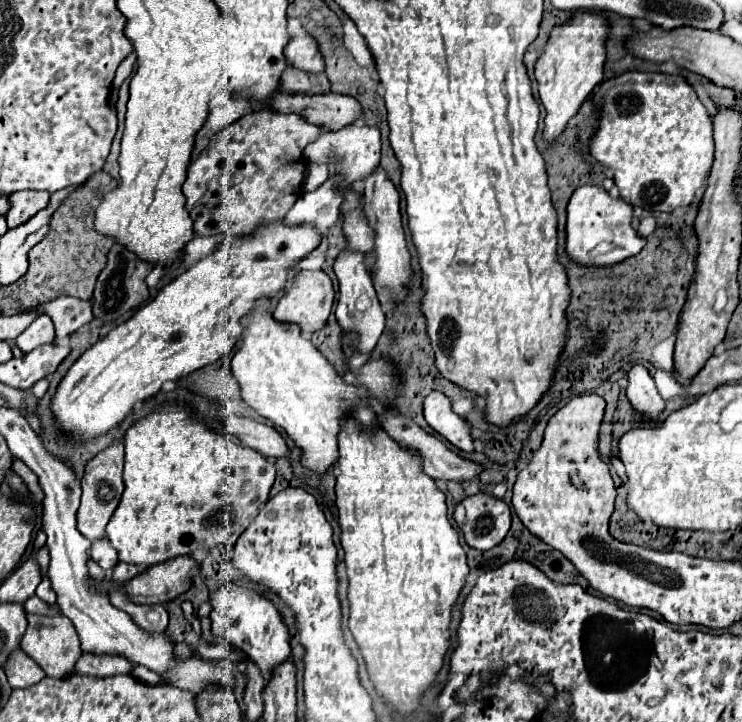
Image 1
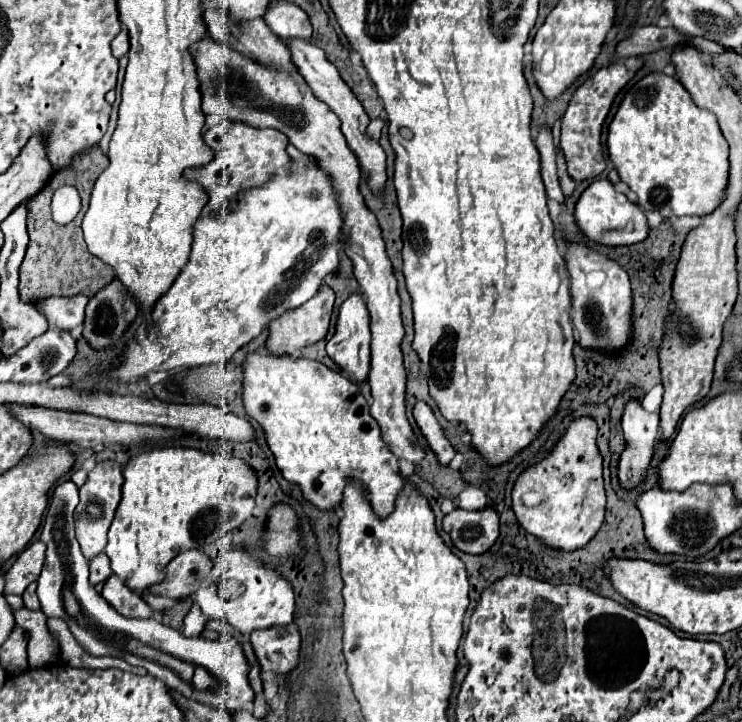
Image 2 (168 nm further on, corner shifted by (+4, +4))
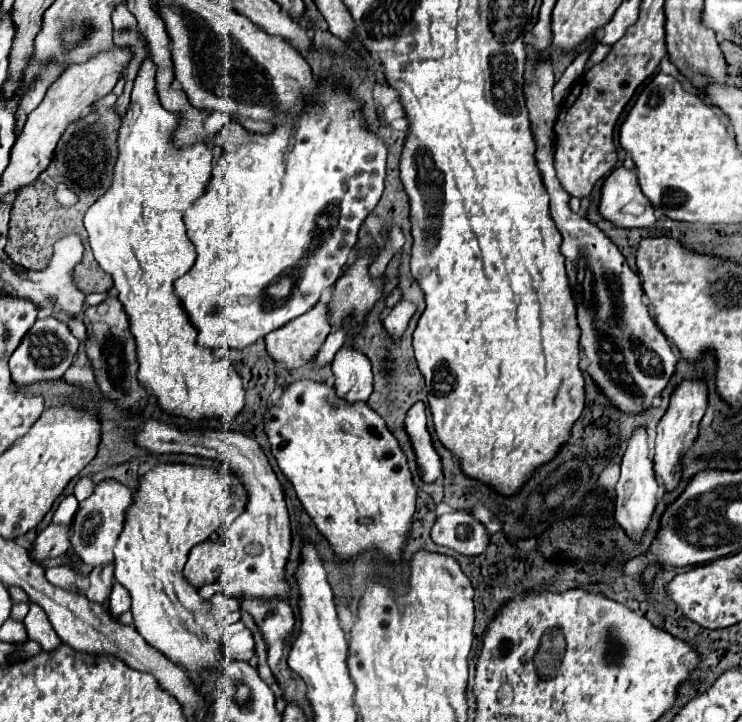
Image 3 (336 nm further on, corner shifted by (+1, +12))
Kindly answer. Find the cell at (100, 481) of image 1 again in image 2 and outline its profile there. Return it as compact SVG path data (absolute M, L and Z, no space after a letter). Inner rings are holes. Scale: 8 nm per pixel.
M103 460L99 462L89 474L87 482L79 488L79 506L75 508L75 534L81 544L81 550L85 558L93 558L95 554L103 552L105 540L107 540L107 530L111 526L115 508L121 500L121 484L123 484L123 474L121 474L121 464L113 460Z

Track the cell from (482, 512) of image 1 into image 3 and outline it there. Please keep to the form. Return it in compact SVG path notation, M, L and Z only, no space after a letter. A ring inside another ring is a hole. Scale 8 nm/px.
M450 512L440 516L430 532L434 544L452 548L462 556L480 556L490 536L470 512Z

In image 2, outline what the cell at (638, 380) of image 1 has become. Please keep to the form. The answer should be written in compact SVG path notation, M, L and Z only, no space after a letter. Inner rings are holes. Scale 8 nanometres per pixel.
M631 398L625 404L621 424L627 440L627 450L621 454L619 460L619 480L623 488L633 488L641 482L643 474L649 468L651 454L659 438L659 412L647 412L641 406L641 400Z

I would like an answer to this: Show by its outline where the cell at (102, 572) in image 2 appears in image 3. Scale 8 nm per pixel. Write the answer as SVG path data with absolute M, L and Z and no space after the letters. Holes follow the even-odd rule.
M106 564L104 568L94 568L92 574L88 576L90 586L86 590L88 600L104 604L112 592L112 584L114 584L114 566Z

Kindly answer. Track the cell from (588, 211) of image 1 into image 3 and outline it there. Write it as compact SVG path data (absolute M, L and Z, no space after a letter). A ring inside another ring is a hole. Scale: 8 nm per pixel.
M624 166L614 168L602 186L600 214L616 226L642 228L656 222L650 200L642 194L636 172Z

